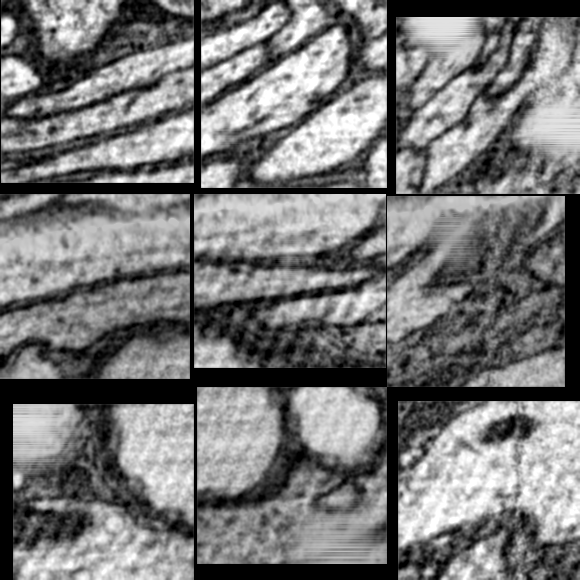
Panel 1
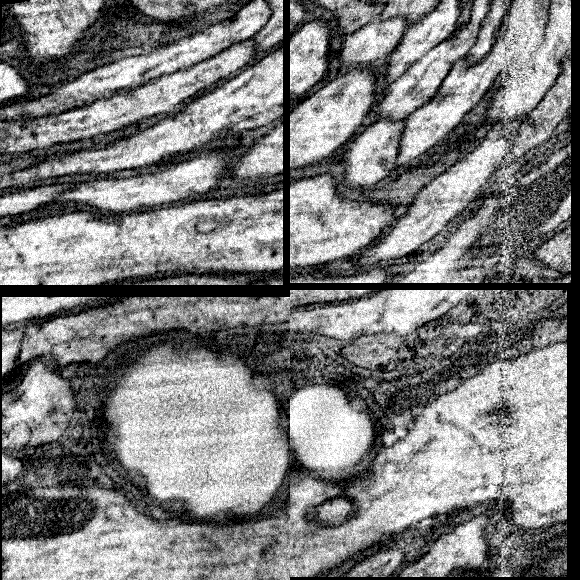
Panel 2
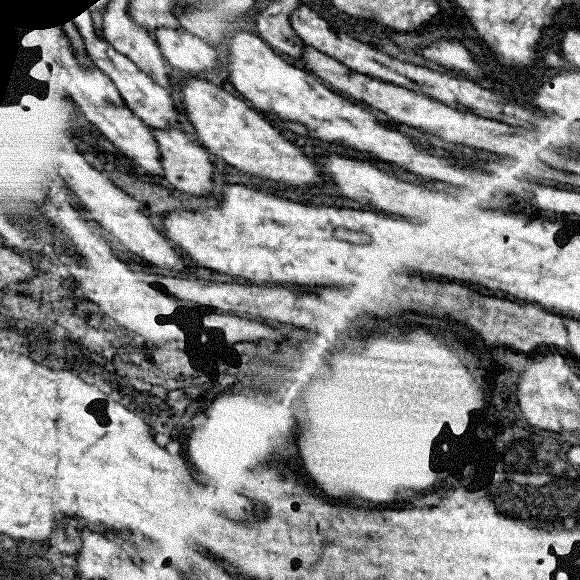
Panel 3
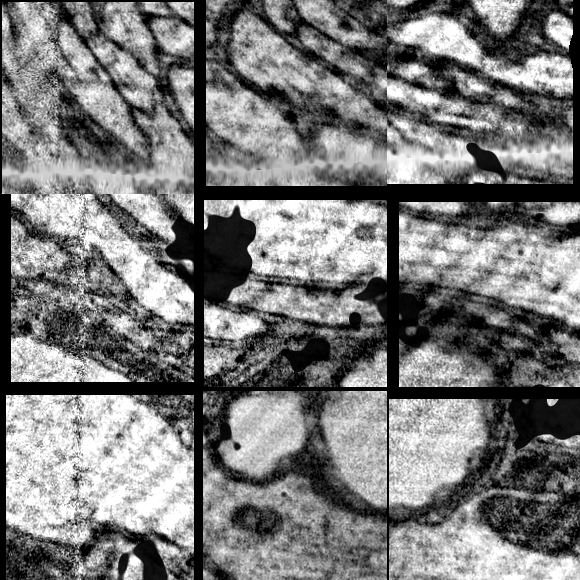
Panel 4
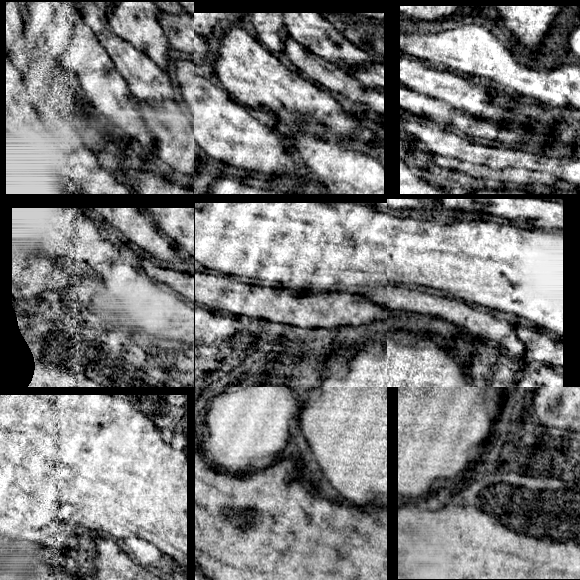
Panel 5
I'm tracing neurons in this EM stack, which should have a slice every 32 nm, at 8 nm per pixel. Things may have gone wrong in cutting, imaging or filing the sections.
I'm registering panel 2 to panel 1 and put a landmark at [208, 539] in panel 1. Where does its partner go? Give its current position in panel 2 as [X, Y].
[216, 561]

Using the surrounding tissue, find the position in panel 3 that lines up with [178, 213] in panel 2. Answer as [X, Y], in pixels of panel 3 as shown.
[388, 227]

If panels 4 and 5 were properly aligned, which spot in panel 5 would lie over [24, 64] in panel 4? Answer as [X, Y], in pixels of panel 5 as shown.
[37, 64]

